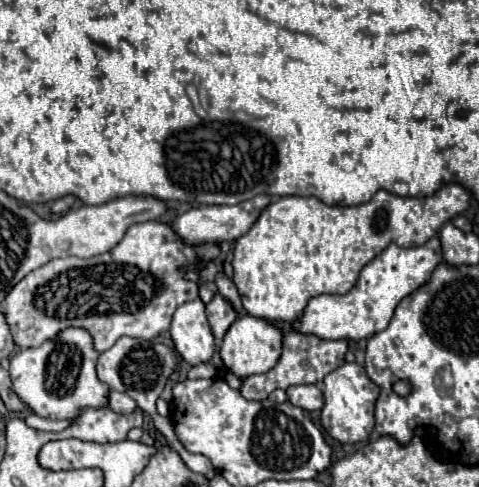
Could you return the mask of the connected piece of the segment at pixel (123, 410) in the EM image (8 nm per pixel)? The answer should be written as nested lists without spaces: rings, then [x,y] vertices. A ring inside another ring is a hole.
[[[111,391],[111,395],[109,395],[109,407],[111,407],[115,413],[129,415],[129,413],[133,413],[133,411],[137,409],[137,403],[135,403],[129,395],[125,395],[125,393],[121,393],[121,391]]]

